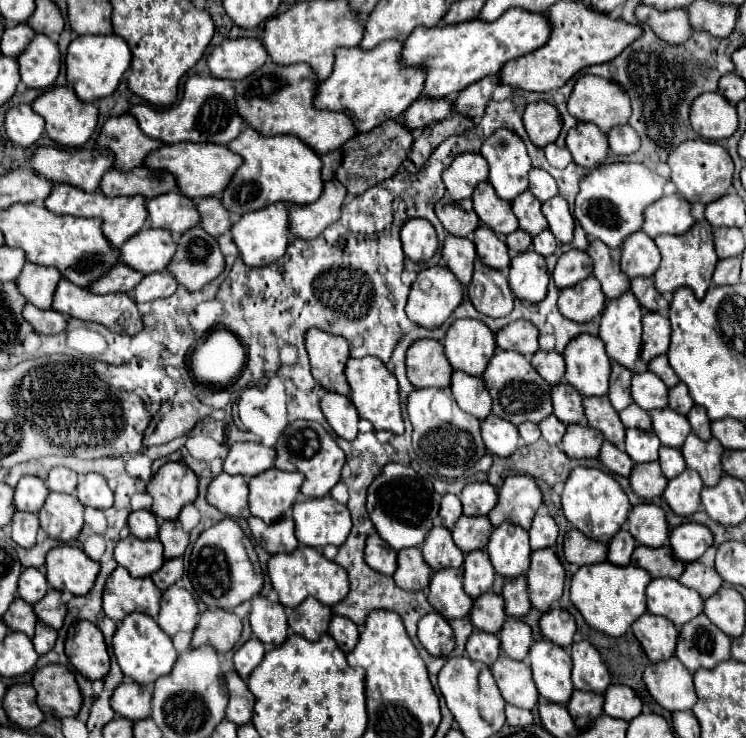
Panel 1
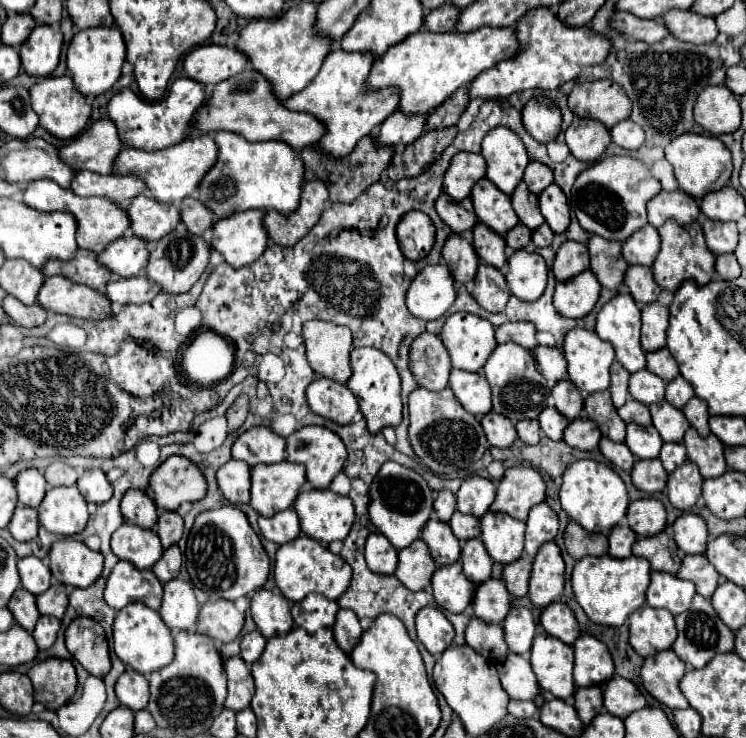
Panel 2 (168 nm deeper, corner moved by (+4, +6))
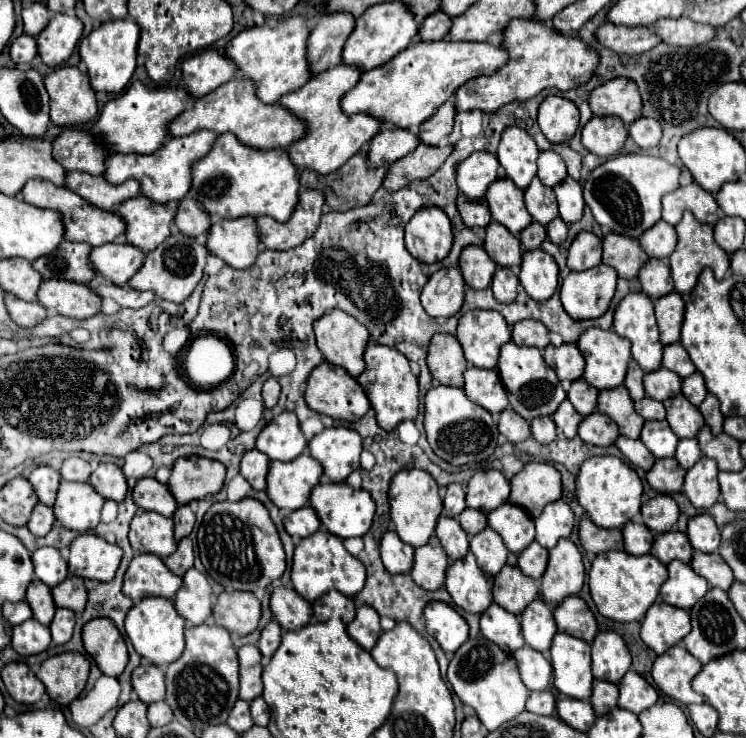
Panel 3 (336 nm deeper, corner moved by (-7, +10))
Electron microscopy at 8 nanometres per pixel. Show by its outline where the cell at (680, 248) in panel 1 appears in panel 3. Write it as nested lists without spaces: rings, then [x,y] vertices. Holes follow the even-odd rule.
[[[684,212],[682,220],[676,224],[676,232],[678,232],[678,244],[674,248],[674,252],[670,254],[670,270],[672,270],[672,280],[674,280],[674,288],[680,292],[680,294],[688,294],[696,282],[698,282],[698,276],[704,268],[712,268],[716,278],[724,278],[730,270],[730,258],[724,250],[720,250],[720,246],[716,244],[714,240],[714,234],[712,234],[712,226],[708,224],[700,224],[694,214],[690,212]]]

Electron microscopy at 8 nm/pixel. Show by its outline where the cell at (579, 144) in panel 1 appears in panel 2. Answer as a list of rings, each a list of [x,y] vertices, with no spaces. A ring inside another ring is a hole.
[[[575,118],[565,130],[565,142],[577,160],[595,162],[609,146],[611,134],[599,120]]]

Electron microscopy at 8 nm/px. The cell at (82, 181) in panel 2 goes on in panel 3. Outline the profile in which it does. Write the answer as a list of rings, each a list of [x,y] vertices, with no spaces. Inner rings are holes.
[[[84,172],[68,174],[66,188],[104,210],[116,210],[120,202],[140,194],[140,182],[136,178],[128,178],[124,184],[114,186],[104,176],[92,176]]]

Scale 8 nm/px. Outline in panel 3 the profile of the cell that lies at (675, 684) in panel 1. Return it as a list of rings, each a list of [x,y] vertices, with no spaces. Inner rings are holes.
[[[676,644],[668,648],[662,656],[656,658],[652,666],[652,678],[658,684],[658,688],[674,698],[680,704],[702,704],[704,696],[694,692],[690,682],[698,674],[702,664],[688,654],[684,644]]]

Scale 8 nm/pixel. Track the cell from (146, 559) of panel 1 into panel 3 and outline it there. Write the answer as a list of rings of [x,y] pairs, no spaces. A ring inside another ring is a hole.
[[[138,512],[130,522],[130,544],[140,554],[170,556],[176,550],[172,520],[156,512]]]

